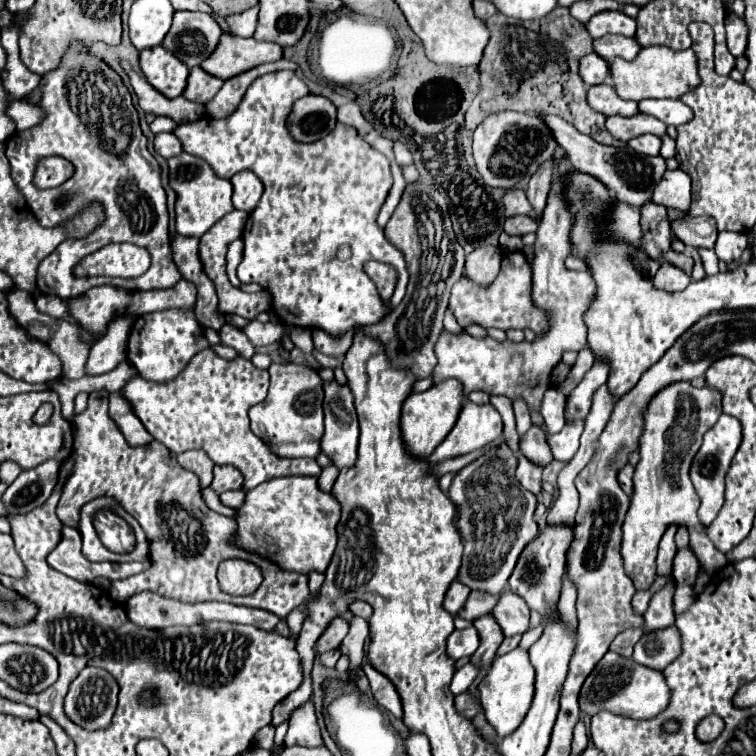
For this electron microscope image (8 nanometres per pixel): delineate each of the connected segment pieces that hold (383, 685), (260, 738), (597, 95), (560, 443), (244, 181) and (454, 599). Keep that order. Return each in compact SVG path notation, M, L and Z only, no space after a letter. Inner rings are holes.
M364 664L362 668L368 678L370 688L372 688L372 696L376 698L376 702L382 708L386 708L388 712L392 712L396 718L402 718L402 704L400 704L400 696L398 696L394 684L371 664Z
M270 724L270 726L265 726L257 732L255 742L257 741L256 744L261 748L271 750L274 745L274 737L275 727Z
M612 84L592 86L588 92L588 104L606 116L612 116L612 114L634 116L630 112L640 112L636 102L628 102L628 100L622 100L620 96L616 96L616 88Z
M566 422L566 426L558 434L548 434L546 432L546 440L548 440L556 460L570 462L574 458L574 454L578 452L578 446L580 446L582 428L584 428L582 422L574 422L574 424Z
M244 170L232 178L232 184L234 184L234 196L232 196L234 208L244 210L244 212L252 212L262 196L260 178L254 172Z
M454 580L446 592L446 598L444 598L444 608L456 616L460 612L460 608L464 608L466 604L466 598L470 594L470 588L464 588L464 584L460 584L458 580Z

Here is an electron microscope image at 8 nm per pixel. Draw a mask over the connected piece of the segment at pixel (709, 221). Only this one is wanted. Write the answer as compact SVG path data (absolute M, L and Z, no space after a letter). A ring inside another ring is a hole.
M688 216L680 224L670 224L676 238L680 238L690 248L714 248L718 230L712 216Z

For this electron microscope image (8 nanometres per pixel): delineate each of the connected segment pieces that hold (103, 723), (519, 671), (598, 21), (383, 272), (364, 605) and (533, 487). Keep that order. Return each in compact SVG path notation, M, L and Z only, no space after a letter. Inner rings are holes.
M84 668L70 684L66 716L86 730L106 728L118 704L118 682L102 668Z
M518 646L516 650L504 654L504 656L498 656L492 662L492 666L488 668L486 676L480 680L480 684L478 684L480 704L484 708L488 722L496 728L500 738L512 734L522 724L522 720L532 704L534 678L536 678L536 672L528 660L528 652Z
M600 12L600 14L592 16L592 20L586 24L586 28L594 38L600 38L606 34L634 36L636 34L636 20L626 16L624 12Z
M368 262L364 268L366 274L376 282L376 286L382 288L382 296L388 300L396 286L396 270L384 262Z
M356 600L356 602L352 602L352 604L350 604L350 612L352 612L354 616L360 616L360 618L368 620L368 618L372 616L372 606L370 606L368 602Z
M518 454L518 470L516 470L516 480L530 490L532 494L540 494L542 492L542 468L532 464L528 458L524 458L522 454Z

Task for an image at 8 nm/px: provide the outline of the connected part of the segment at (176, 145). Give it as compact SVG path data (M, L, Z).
M158 134L154 140L154 150L164 158L172 158L184 152L176 134Z

